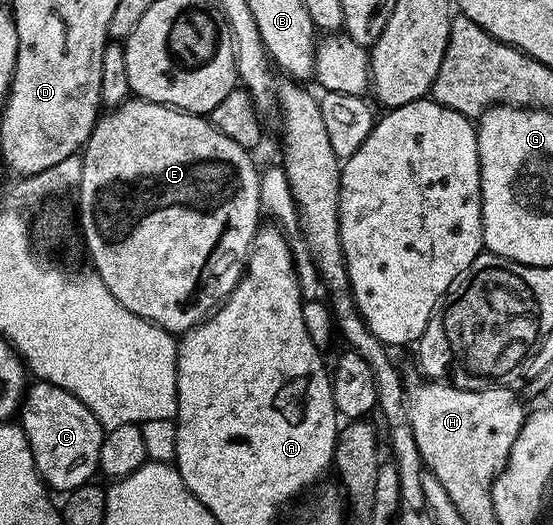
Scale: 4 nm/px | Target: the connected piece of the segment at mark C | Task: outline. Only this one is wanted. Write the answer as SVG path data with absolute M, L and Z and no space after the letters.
M31 382L22 396L20 426L26 435L26 446L34 458L35 472L51 492L69 493L95 478L104 428L102 422L90 412L88 405L81 403L72 393L51 383Z

